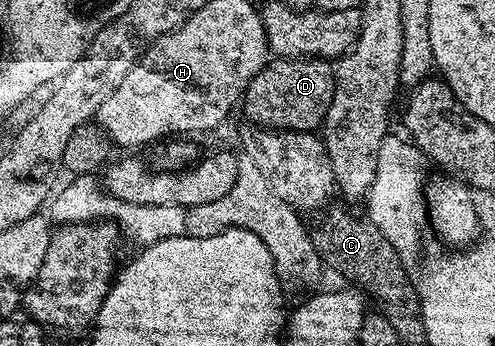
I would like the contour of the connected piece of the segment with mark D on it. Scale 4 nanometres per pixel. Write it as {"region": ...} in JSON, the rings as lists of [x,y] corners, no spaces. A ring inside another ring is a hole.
{"region":[[[318,57],[275,59],[249,82],[243,92],[241,110],[255,127],[310,133],[322,126],[329,103],[333,103],[334,90],[335,71],[330,60]]]}

